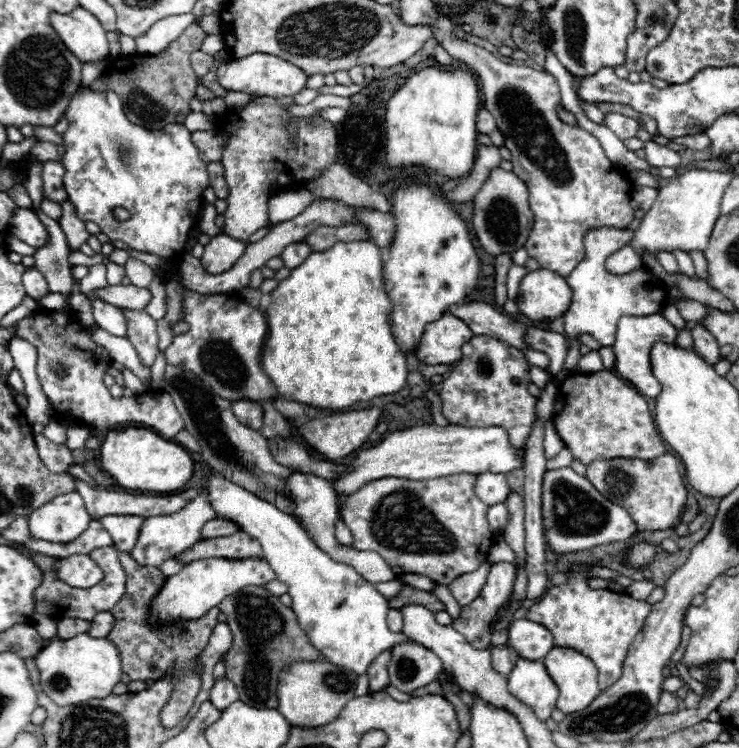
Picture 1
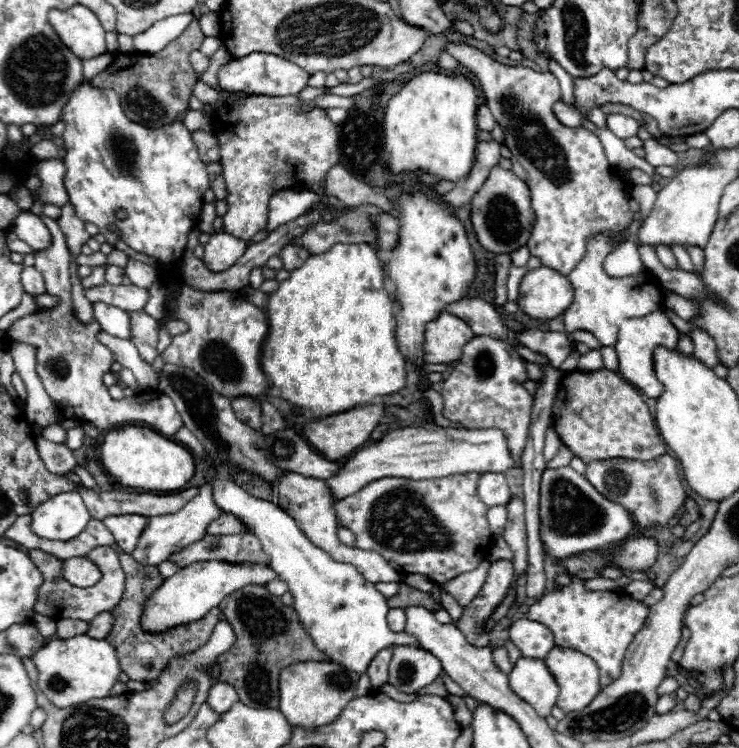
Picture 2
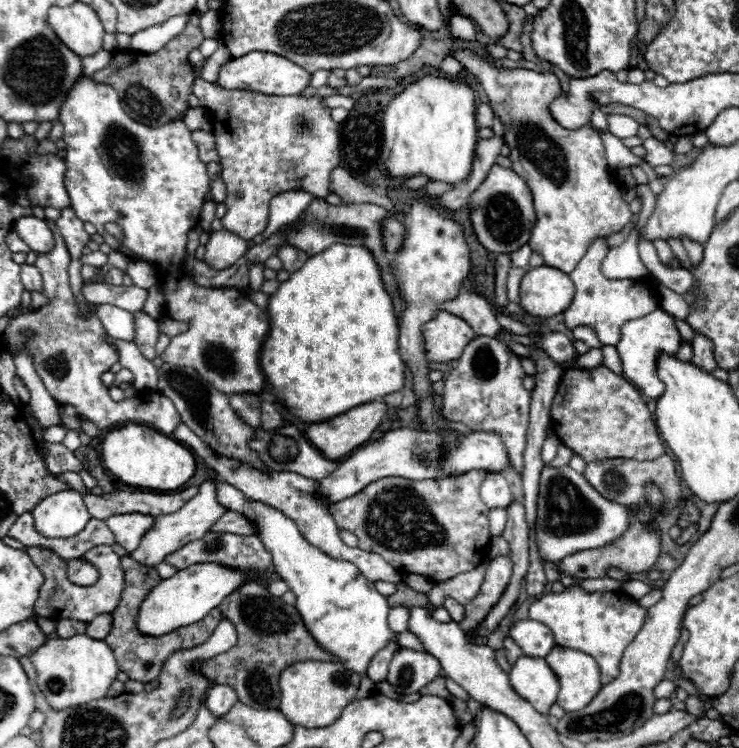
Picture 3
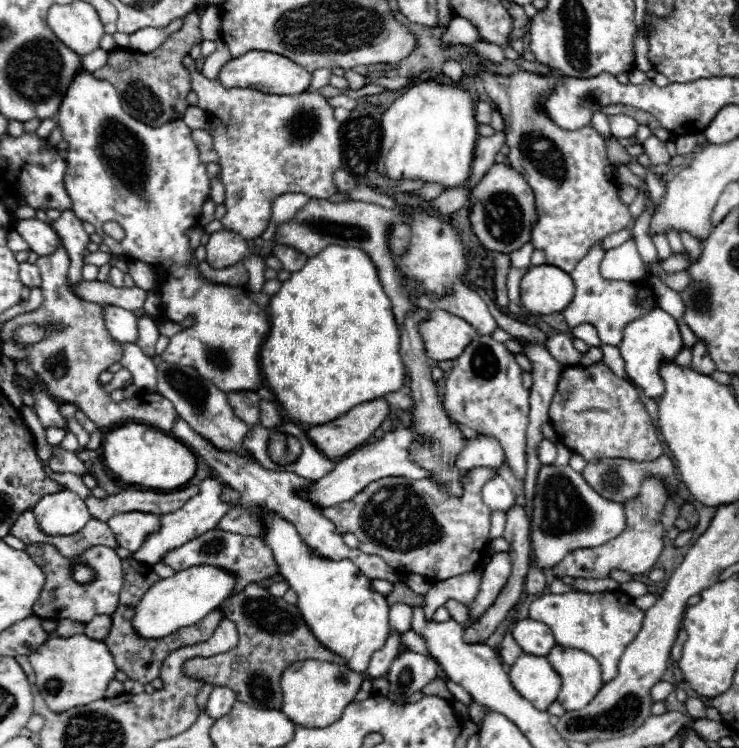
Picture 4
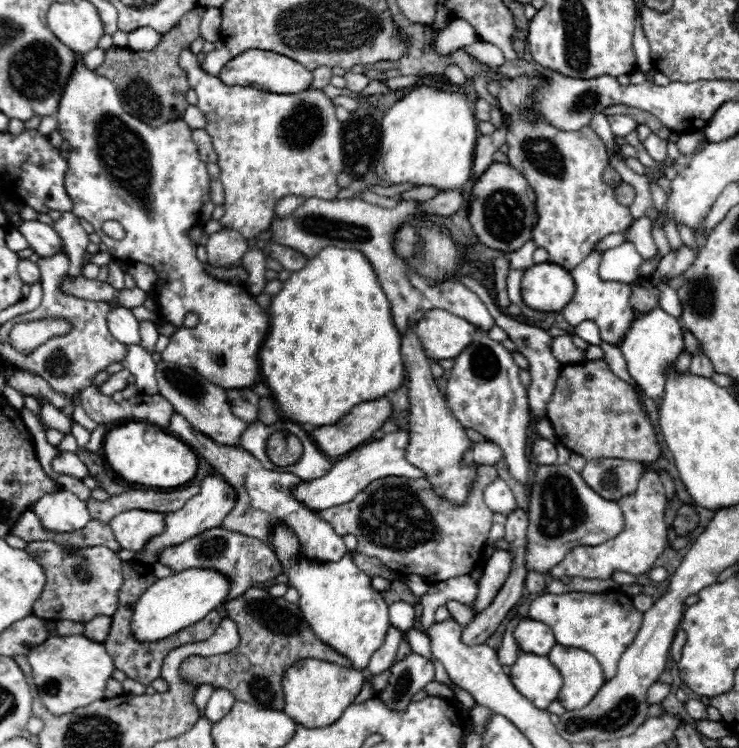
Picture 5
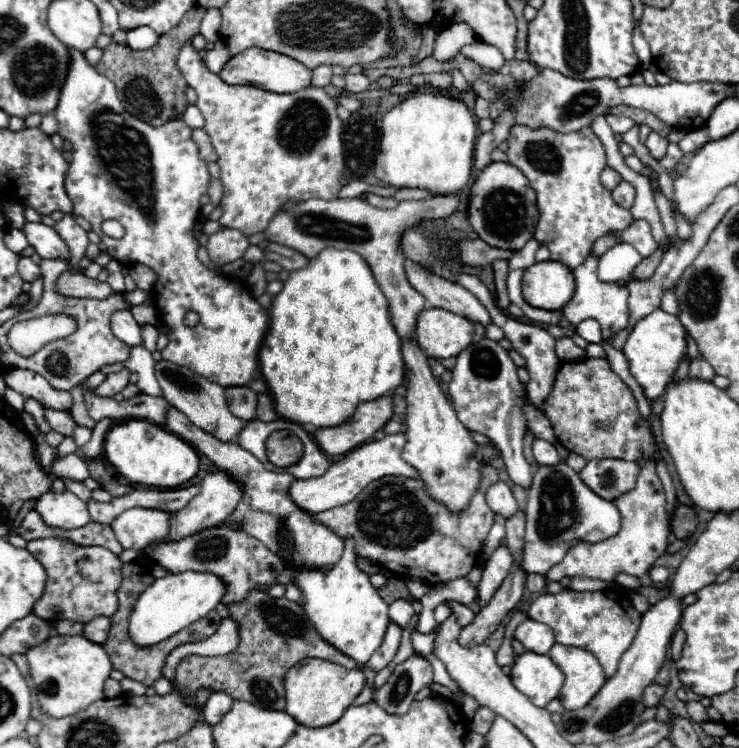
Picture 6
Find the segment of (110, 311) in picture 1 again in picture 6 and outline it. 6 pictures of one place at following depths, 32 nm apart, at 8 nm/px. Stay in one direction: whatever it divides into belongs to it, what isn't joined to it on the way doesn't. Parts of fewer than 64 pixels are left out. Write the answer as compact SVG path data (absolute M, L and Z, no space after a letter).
M118 310L112 314L110 320L110 330L112 334L126 342L128 346L140 346L142 344L142 336L140 336L140 324L134 320L130 310Z

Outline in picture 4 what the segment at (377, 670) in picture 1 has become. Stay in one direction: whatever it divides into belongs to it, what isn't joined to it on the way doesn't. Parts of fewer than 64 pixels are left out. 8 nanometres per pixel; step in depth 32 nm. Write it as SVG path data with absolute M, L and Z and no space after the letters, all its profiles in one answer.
M392 632L390 638L388 638L388 642L374 654L374 658L368 664L368 676L372 680L374 678L382 678L382 676L388 674L390 662L396 658L398 648L400 648L400 634L398 632Z

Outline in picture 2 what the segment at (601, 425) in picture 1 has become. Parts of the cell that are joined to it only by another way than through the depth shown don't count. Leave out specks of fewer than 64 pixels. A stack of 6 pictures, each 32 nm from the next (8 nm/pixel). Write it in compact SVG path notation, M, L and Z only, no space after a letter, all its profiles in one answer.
M602 368L596 372L568 372L558 386L552 414L556 422L554 430L558 432L562 444L586 464L616 456L652 460L666 452L660 432L640 392L626 380L618 378L612 370Z

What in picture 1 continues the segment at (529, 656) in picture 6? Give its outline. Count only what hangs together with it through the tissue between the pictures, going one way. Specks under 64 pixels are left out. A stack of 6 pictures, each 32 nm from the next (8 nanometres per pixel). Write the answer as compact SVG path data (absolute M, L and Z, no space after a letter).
M520 658L508 676L508 688L510 694L514 694L522 704L530 706L542 722L546 722L556 708L558 690L542 662Z

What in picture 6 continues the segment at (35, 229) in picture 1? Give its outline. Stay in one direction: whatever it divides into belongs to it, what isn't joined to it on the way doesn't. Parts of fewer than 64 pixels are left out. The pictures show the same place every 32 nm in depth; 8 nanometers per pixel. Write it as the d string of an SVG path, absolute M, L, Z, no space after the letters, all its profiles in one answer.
M26 222L22 226L22 232L26 234L28 244L36 250L40 258L70 258L64 240L58 236L54 228L42 222Z

